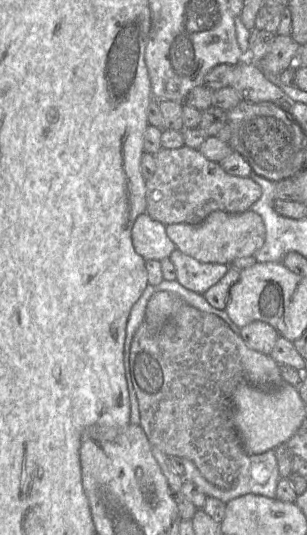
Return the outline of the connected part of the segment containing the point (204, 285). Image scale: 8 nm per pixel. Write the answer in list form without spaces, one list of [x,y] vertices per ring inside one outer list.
[[[177,248],[169,259],[176,270],[176,279],[183,287],[204,294],[228,271],[229,264],[206,263],[184,254]]]

